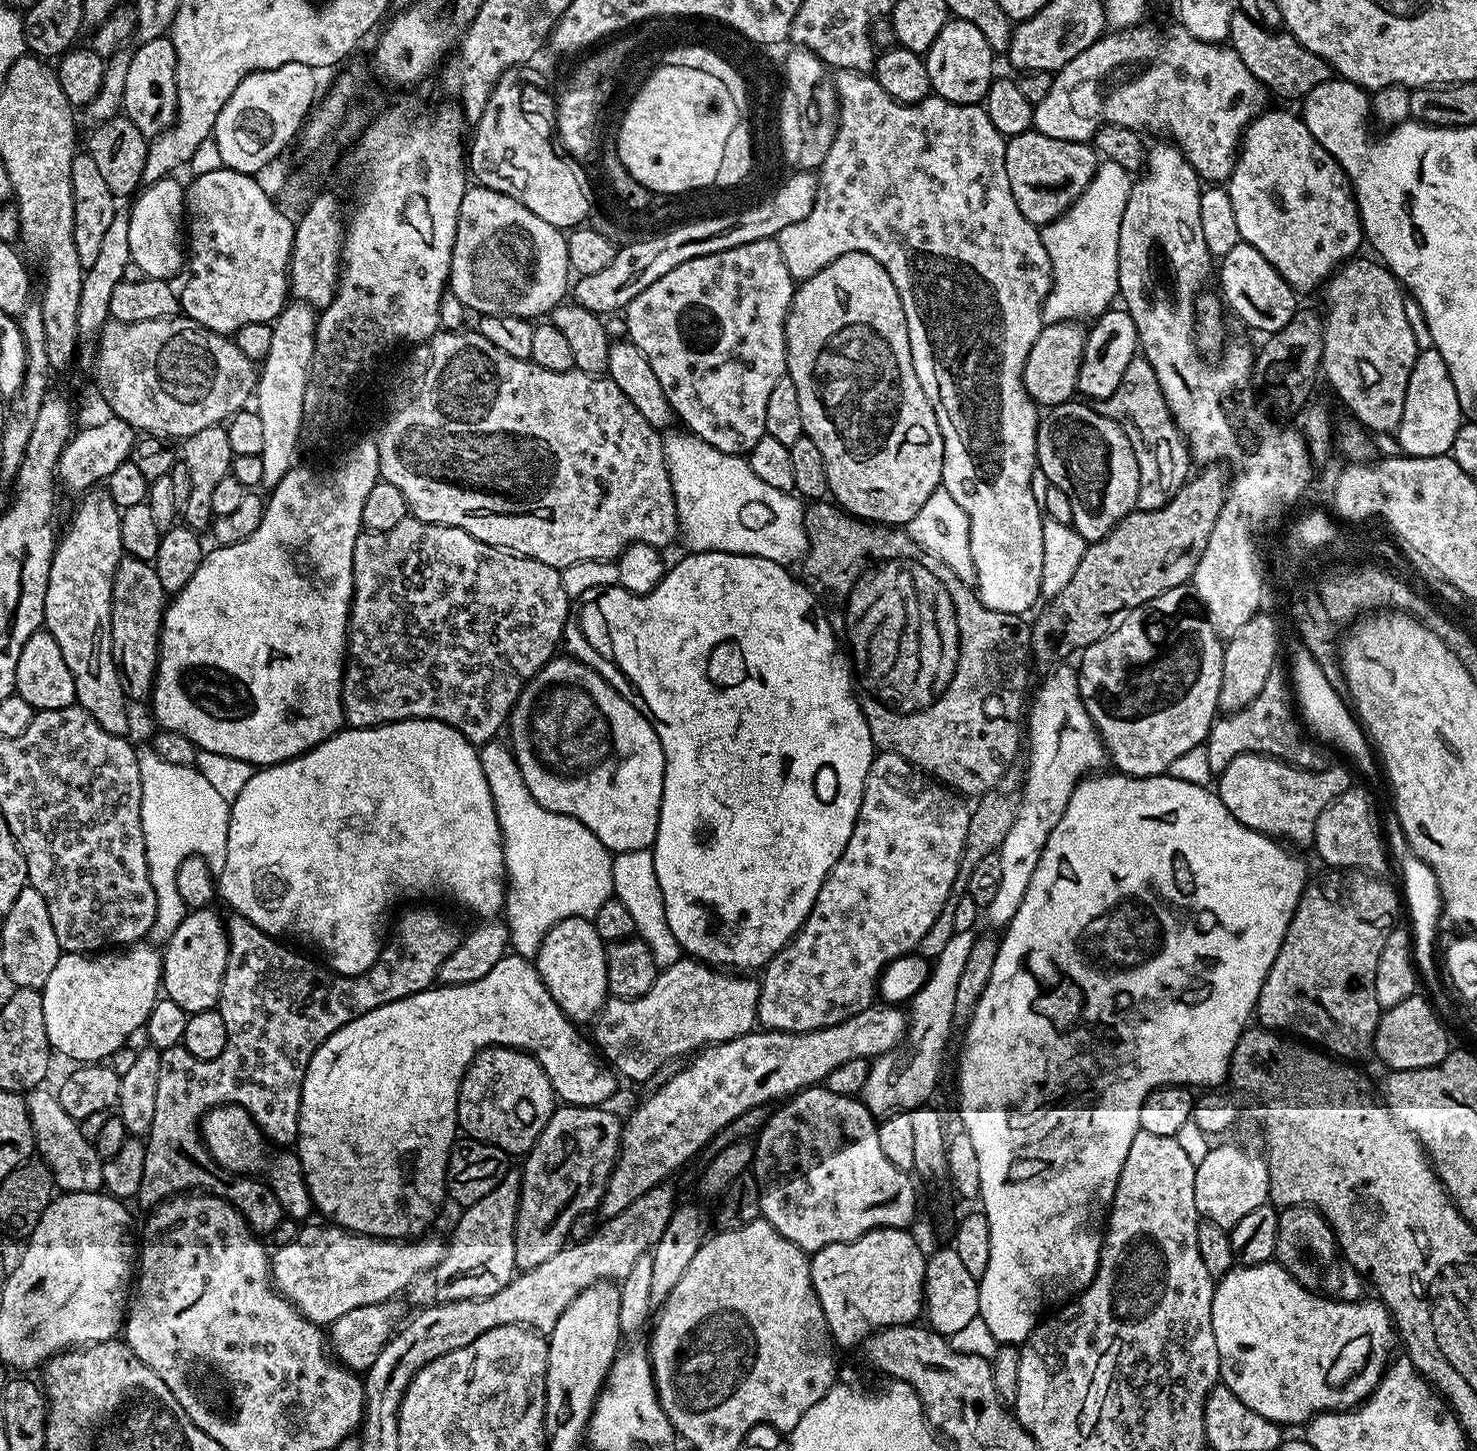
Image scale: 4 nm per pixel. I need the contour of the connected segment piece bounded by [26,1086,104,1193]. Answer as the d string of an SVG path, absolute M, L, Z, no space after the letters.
M41 1086L27 1093L28 1113L32 1123L32 1133L36 1139L35 1151L47 1168L52 1171L53 1185L61 1193L67 1192L99 1192L103 1189L102 1166L104 1160L97 1154L93 1141L82 1138L80 1121L70 1118L66 1110L62 1110L62 1102L58 1102L55 1091Z

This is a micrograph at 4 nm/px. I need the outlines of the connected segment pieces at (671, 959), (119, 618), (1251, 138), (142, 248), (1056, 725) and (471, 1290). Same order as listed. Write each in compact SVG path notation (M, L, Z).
M651 848L618 852L612 857L613 890L615 899L630 910L634 917L636 936L650 946L657 969L669 968L682 958L678 938L670 931L670 922L666 922L666 906L662 902L662 886L658 886L658 874L654 870L654 858Z
M127 554L120 557L112 583L110 638L116 669L129 701L147 701L152 695L160 661L160 629L169 600L169 593L165 592L153 561Z
M1265 110L1244 129L1238 159L1226 187L1230 202L1234 202L1241 241L1254 246L1254 250L1258 250L1297 293L1304 294L1316 287L1319 289L1341 264L1353 259L1359 253L1356 251L1360 244L1365 243L1352 181L1340 163L1316 141L1314 134L1310 134L1297 113L1295 116L1292 112Z
M165 178L147 185L135 200L136 205L130 208L128 215L132 262L139 265L149 280L171 281L172 276L178 275L180 268L182 272L186 264L186 252L182 247L182 221L186 216L185 185L180 185L176 178Z
M1068 664L1059 665L1060 672L1052 670L1047 673L1044 685L1036 696L1036 701L1031 701L1026 712L1026 760L1028 756L1028 781L1024 784L1024 797L1019 797L1016 809L1016 821L1009 831L1005 841L999 848L1002 858L1002 882L998 885L998 891L994 902L990 902L988 908L983 909L982 916L989 920L997 930L1003 929L1018 914L1018 906L1022 906L1022 898L1026 898L1026 886L1030 886L1030 878L1034 878L1034 870L1038 866L1038 858L1042 858L1042 850L1046 846L1046 838L1050 838L1050 830L1058 826L1058 818L1066 810L1070 802L1070 794L1085 775L1084 767L1088 760L1096 756L1096 746L1101 743L1100 733L1092 724L1090 714L1086 706L1080 703L1080 685L1078 672L1075 667Z
M510 1170L486 1198L478 1198L478 1202L467 1205L452 1232L452 1241L447 1241L444 1256L440 1259L440 1265L434 1270L436 1276L437 1301L445 1300L477 1300L486 1298L490 1294L498 1294L502 1286L506 1286L512 1277L517 1275L518 1269L514 1262L514 1230L516 1229L516 1215L520 1205L520 1172Z

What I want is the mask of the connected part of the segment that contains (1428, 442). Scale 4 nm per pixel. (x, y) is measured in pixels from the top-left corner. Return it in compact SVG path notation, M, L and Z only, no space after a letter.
M1434 347L1417 351L1414 370L1410 370L1410 382L1406 386L1402 418L1394 433L1394 439L1400 443L1399 451L1418 458L1447 456L1452 451L1454 434L1458 434L1461 423L1458 390L1454 390L1450 370L1446 370L1442 354L1438 354Z

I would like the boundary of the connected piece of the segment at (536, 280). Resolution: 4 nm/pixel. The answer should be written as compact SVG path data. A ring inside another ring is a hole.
M469 187L458 210L458 226L454 234L447 287L451 295L452 292L456 295L458 303L465 304L470 311L480 316L517 316L523 320L547 317L567 297L564 295L570 292L567 241L567 235L561 229L538 218L534 210L526 210L522 202L489 188Z

